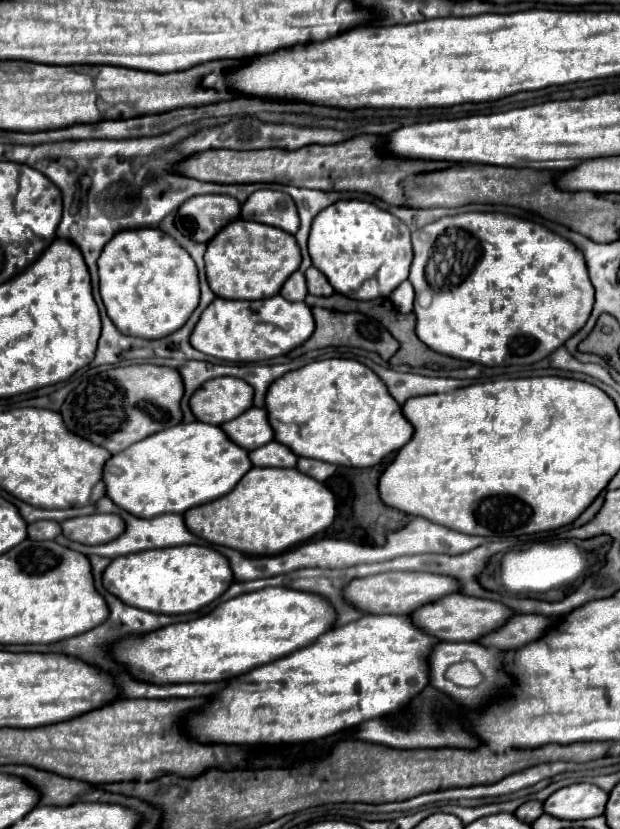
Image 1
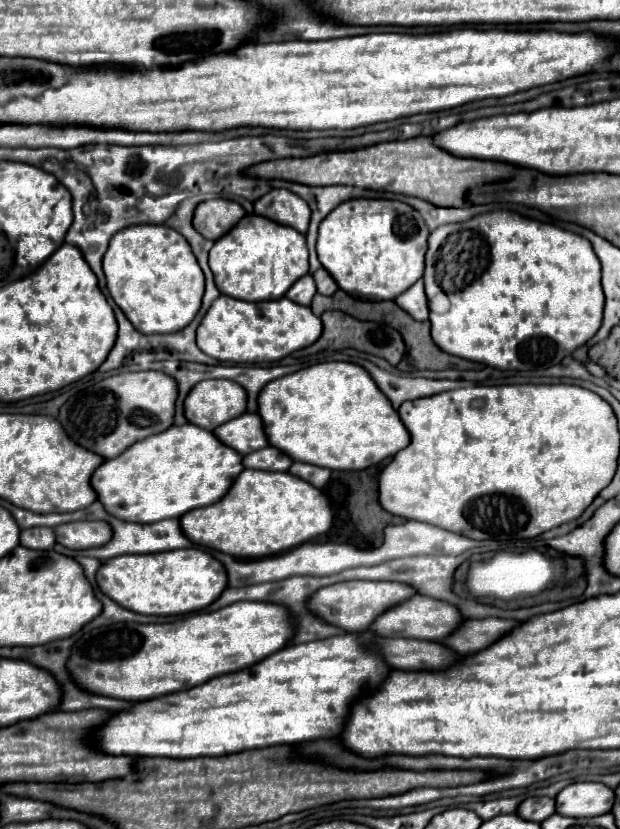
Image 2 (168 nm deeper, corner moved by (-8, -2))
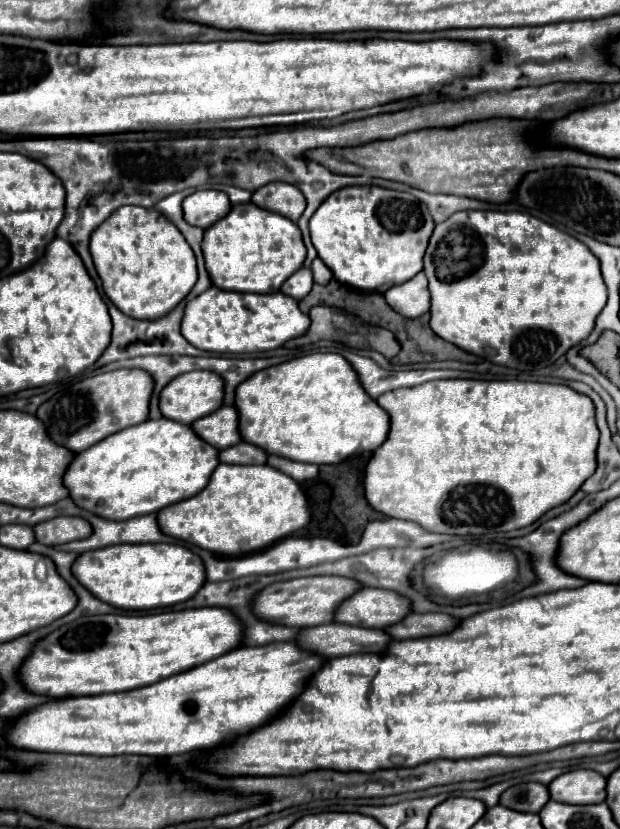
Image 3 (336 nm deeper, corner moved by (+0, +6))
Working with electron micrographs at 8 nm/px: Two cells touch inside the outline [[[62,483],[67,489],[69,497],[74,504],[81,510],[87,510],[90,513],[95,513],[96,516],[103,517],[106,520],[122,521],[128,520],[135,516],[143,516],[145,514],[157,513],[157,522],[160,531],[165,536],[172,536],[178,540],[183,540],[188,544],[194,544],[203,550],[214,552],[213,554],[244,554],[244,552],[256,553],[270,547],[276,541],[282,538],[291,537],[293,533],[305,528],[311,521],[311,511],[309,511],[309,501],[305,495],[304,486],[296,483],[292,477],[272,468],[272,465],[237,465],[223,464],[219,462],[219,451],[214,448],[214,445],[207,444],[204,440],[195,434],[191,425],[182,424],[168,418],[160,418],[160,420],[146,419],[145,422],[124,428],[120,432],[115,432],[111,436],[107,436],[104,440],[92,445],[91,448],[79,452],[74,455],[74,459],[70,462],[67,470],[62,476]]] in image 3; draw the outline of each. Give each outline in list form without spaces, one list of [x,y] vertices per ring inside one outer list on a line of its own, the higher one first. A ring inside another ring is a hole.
[[[162,417],[124,428],[74,455],[62,483],[81,510],[122,521],[157,513],[196,496],[207,486],[218,464],[219,451],[201,440],[191,425]]]
[[[218,464],[209,482],[196,496],[182,500],[157,512],[160,531],[188,544],[194,544],[213,554],[256,553],[270,547],[282,538],[305,528],[311,521],[309,501],[304,486],[296,483],[292,477],[272,468],[272,465]]]

